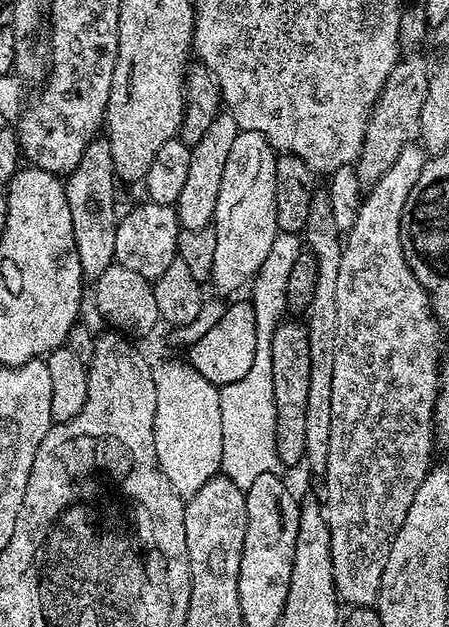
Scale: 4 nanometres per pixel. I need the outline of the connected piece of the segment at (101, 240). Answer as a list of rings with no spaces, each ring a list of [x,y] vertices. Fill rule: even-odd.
[[[104,137],[93,139],[80,157],[80,165],[65,176],[64,186],[68,197],[68,213],[72,213],[72,237],[80,269],[87,280],[95,281],[104,269],[112,266],[116,253],[116,229],[120,211],[114,208],[116,176],[112,165],[110,142]]]

